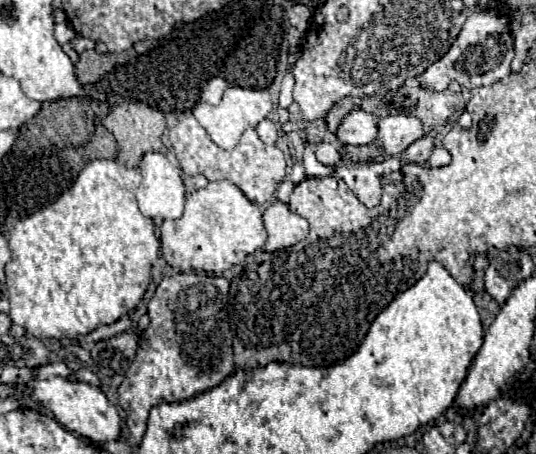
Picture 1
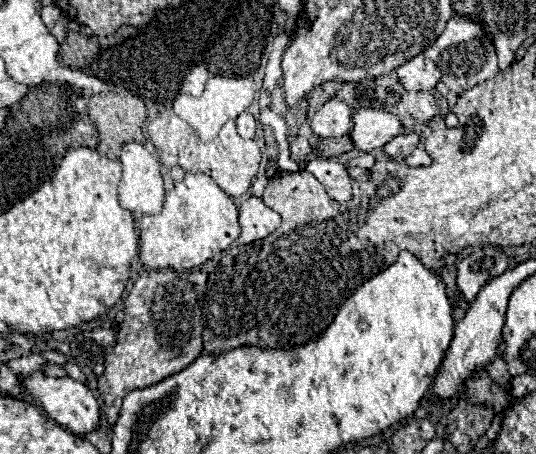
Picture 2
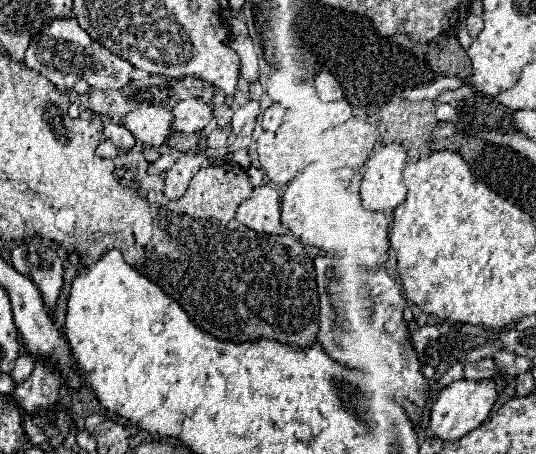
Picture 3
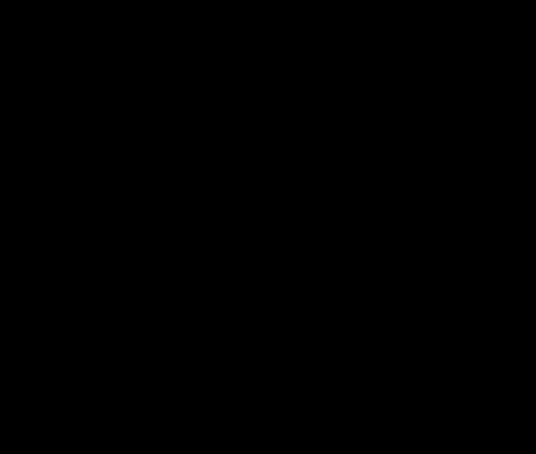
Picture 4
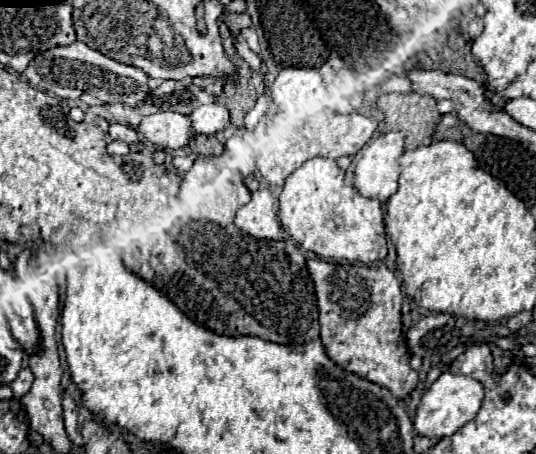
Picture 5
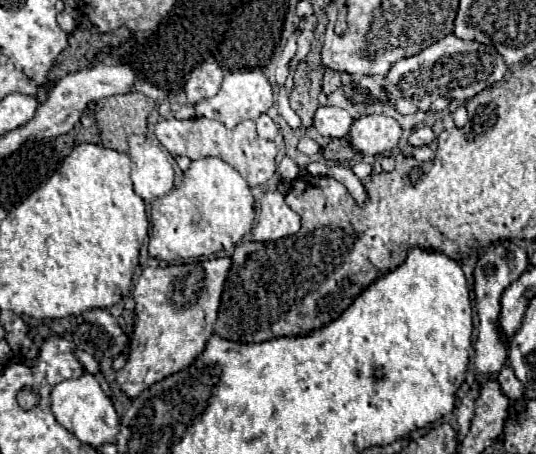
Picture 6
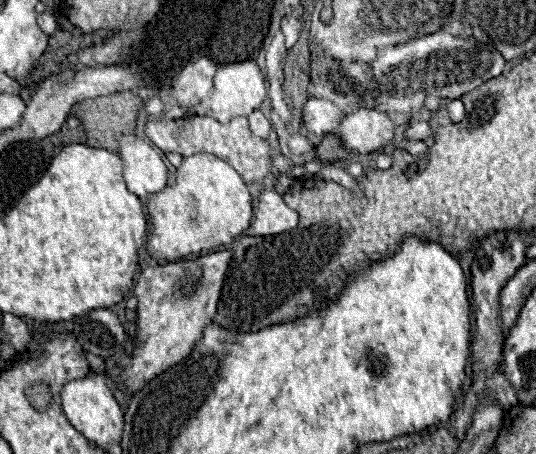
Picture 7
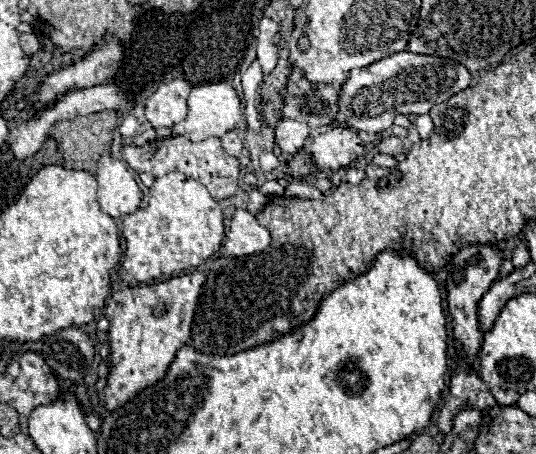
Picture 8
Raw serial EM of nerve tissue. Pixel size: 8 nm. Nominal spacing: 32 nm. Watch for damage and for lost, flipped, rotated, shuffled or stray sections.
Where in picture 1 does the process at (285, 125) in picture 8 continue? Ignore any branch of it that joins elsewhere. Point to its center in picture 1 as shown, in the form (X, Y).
(359, 128)

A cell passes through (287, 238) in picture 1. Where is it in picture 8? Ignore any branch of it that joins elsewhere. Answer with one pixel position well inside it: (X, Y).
(247, 238)

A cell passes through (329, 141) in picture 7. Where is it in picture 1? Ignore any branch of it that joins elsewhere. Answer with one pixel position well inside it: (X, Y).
(354, 154)

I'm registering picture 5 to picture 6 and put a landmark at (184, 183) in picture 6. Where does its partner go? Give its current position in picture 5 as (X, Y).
(344, 181)

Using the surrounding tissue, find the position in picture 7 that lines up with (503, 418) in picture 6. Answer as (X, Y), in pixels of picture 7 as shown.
(498, 426)

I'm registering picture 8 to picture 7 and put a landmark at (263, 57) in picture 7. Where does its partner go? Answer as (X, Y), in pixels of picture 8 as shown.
(238, 81)

